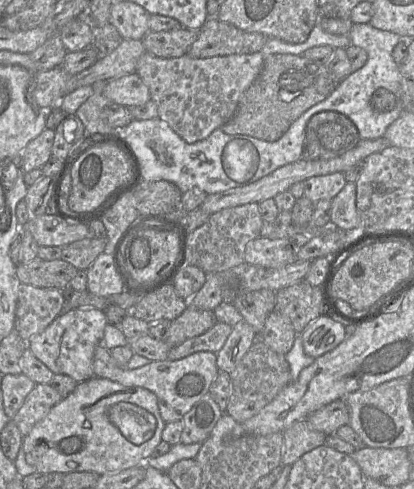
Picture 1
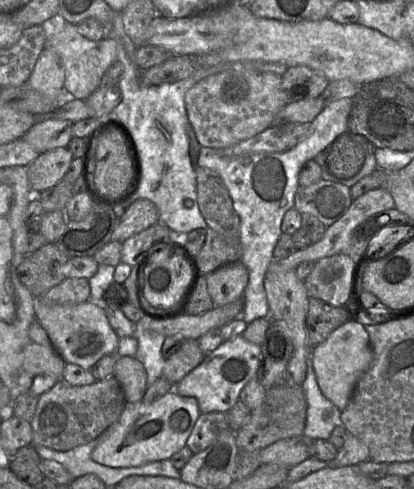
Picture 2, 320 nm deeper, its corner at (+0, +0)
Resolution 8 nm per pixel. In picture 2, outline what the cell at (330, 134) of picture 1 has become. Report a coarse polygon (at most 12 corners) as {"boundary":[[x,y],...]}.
{"boundary":[[346,132],[313,160],[351,188],[378,168],[376,148]]}

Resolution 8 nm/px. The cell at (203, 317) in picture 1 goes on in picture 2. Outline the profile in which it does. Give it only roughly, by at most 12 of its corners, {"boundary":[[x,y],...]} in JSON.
{"boundary":[[187,339],[166,359],[162,377],[174,385],[205,356]]}

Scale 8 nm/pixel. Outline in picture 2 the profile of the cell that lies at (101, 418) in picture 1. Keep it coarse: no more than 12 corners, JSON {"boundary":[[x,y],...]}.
{"boundary":[[169,392],[128,403],[91,458],[116,468],[170,459],[201,412]]}

